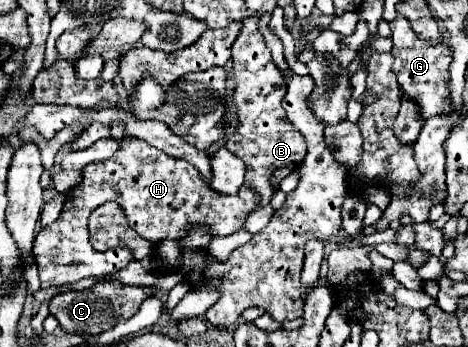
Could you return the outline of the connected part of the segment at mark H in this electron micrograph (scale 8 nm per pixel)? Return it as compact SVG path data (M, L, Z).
M125 137L119 151L106 161L89 163L83 169L81 183L67 191L67 205L61 217L37 233L33 253L39 265L41 287L77 283L85 277L113 273L111 261L101 261L87 239L87 219L99 205L117 201L127 215L131 227L147 241L159 243L163 239L185 237L191 225L203 225L211 237L231 235L243 227L249 213L259 207L259 195L251 187L243 187L239 195L221 195L213 191L199 171L183 161L165 155L137 137Z

